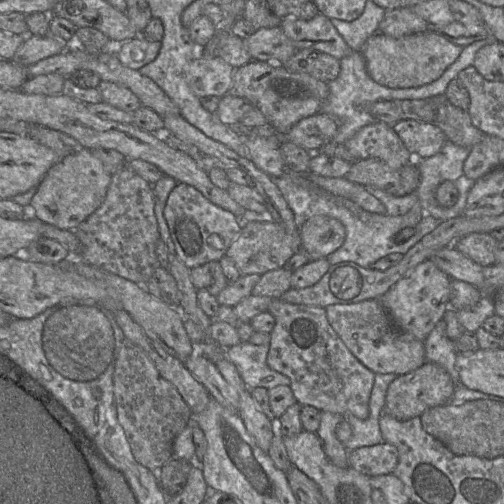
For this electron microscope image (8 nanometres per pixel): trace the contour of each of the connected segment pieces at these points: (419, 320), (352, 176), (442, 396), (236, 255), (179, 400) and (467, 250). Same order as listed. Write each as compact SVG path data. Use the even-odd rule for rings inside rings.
M429 258L418 264L414 270L380 297L397 330L424 341L444 312L450 307L451 278L441 271Z
M369 158L355 160L344 178L366 188L379 189L393 196L404 196L417 189L420 172L415 162L395 169L381 160Z
M426 361L419 368L402 375L390 383L386 392L384 412L398 420L420 417L425 410L447 404L454 394L456 384L449 373L440 365Z
M248 217L240 234L230 245L226 255L231 258L241 275L258 274L279 269L301 249L299 230L289 231L268 217Z
M124 339L113 375L114 398L118 421L124 429L135 460L152 471L160 468L173 457L173 442L176 436L192 423L192 412L173 384L158 371L147 353L138 345Z
M471 233L456 240L451 246L484 267L495 264L498 243L490 233Z

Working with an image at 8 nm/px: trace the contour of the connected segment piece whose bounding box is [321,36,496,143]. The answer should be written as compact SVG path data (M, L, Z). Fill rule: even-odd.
M488 36L464 46L458 58L437 79L410 88L390 88L377 83L369 76L363 55L358 51L352 51L340 60L340 73L328 83L329 95L321 107L321 111L333 117L338 124L337 132L331 142L345 143L362 127L376 122L377 120L367 111L367 106L371 103L386 100L430 99L443 95L449 82L456 78L461 70L473 65L475 54L482 47L495 41L493 37Z

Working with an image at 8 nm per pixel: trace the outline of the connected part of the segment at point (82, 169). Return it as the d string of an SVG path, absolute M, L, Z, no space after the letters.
M78 148L55 164L38 185L28 209L43 223L62 230L74 230L105 200L112 175L88 148Z

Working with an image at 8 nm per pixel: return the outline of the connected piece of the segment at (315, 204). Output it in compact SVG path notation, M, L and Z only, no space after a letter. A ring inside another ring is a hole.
M288 171L271 179L299 223L313 216L325 215L339 220L345 226L346 237L343 244L326 257L330 265L353 262L363 268L370 268L373 263L389 254L404 255L441 223L440 220L426 214L421 204L416 204L401 216L379 215L365 211L344 197L327 193L315 186L302 185L294 180Z

